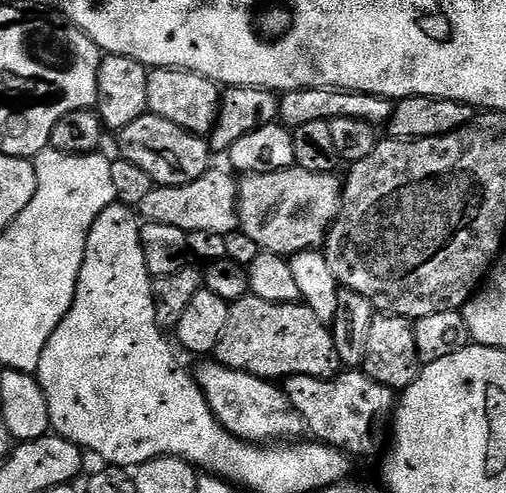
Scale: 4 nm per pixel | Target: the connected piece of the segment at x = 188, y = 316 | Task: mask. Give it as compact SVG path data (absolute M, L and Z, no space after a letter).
M202 289L183 312L176 335L182 352L209 357L217 347L216 362L260 379L284 381L296 375L331 379L342 370L332 330L302 302L272 303L250 293L229 304Z

